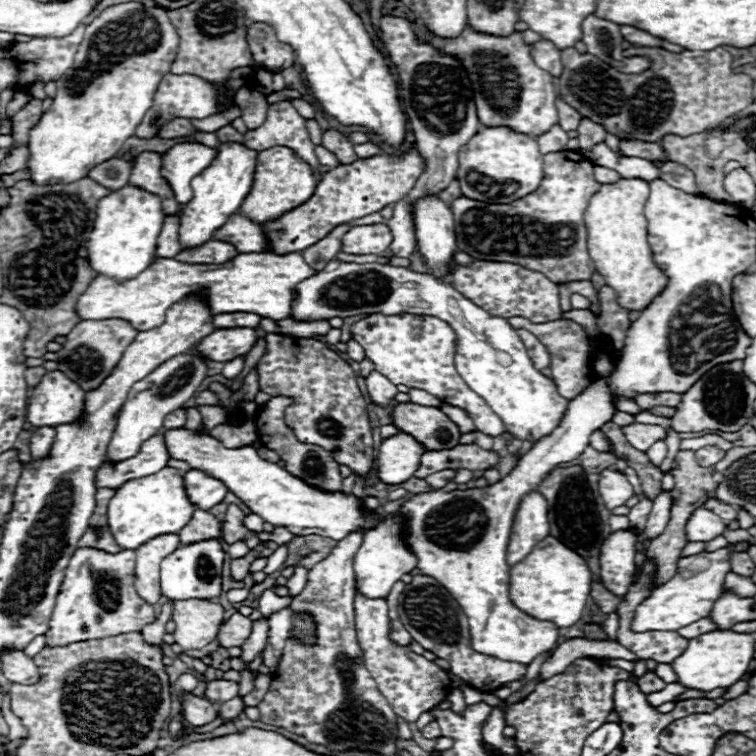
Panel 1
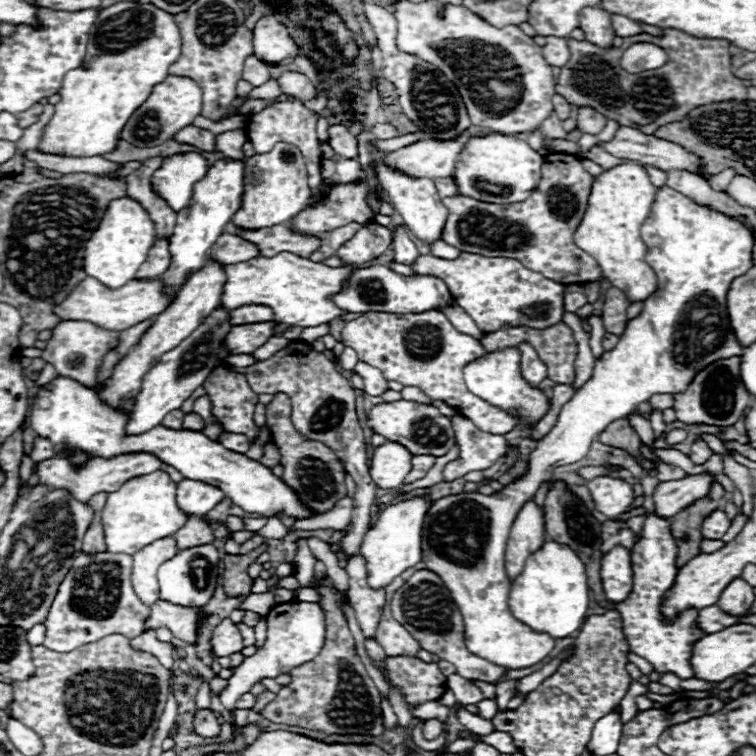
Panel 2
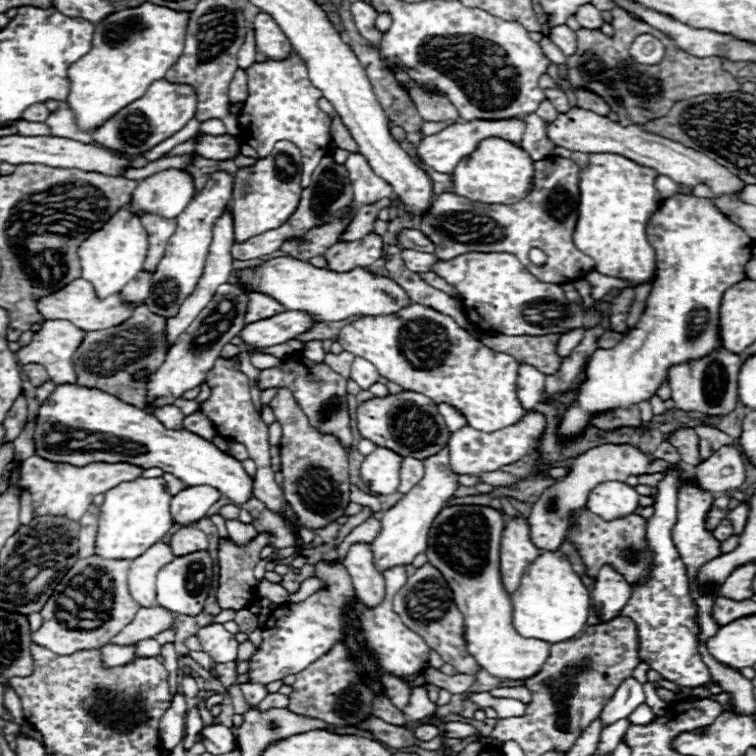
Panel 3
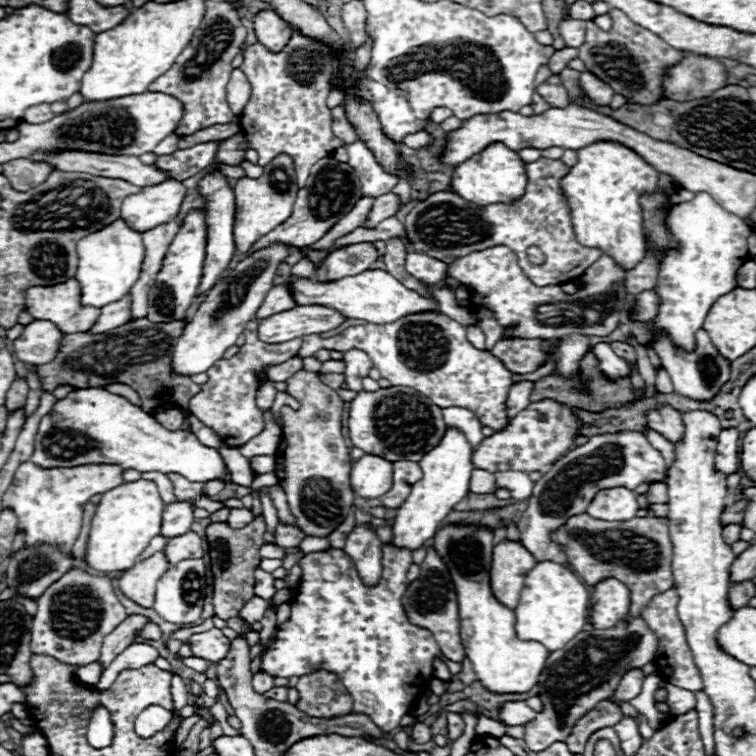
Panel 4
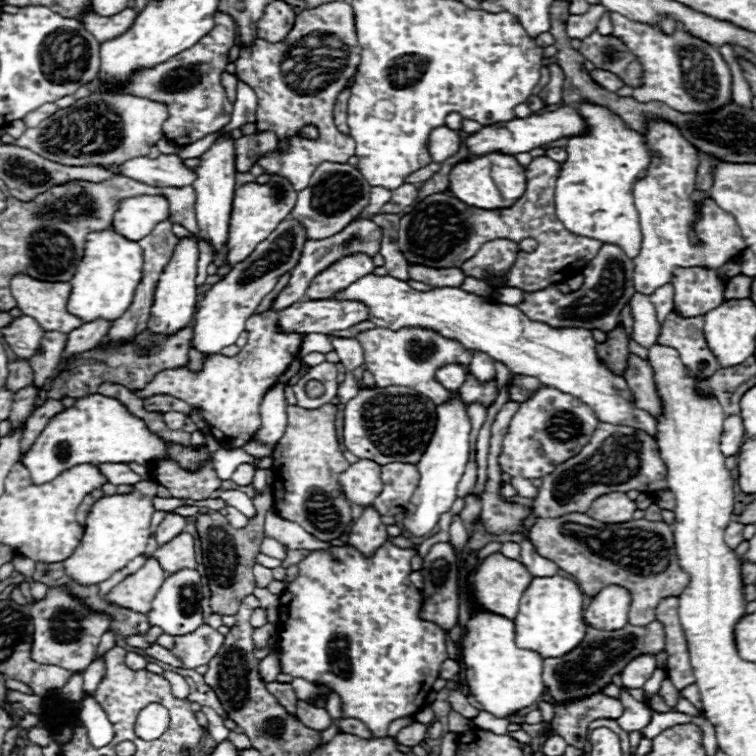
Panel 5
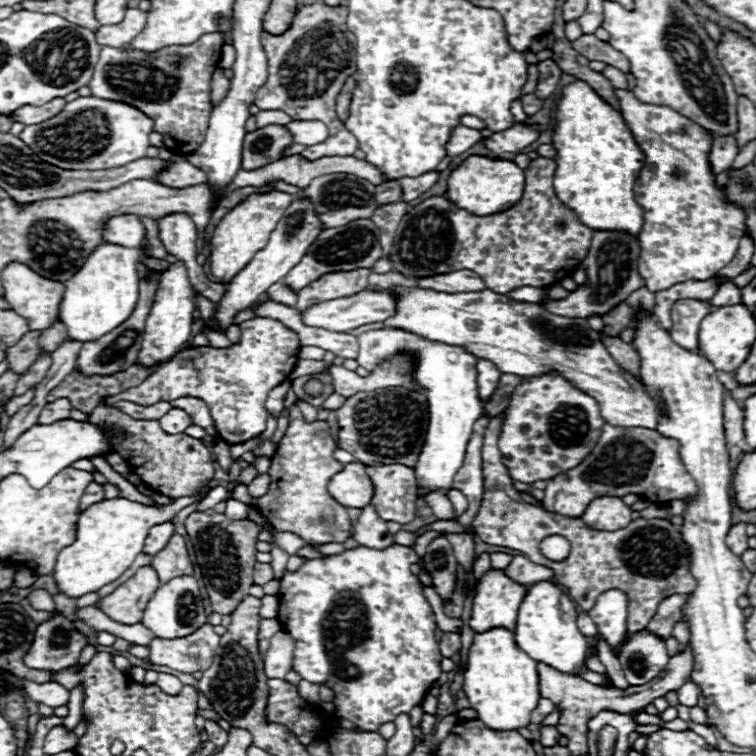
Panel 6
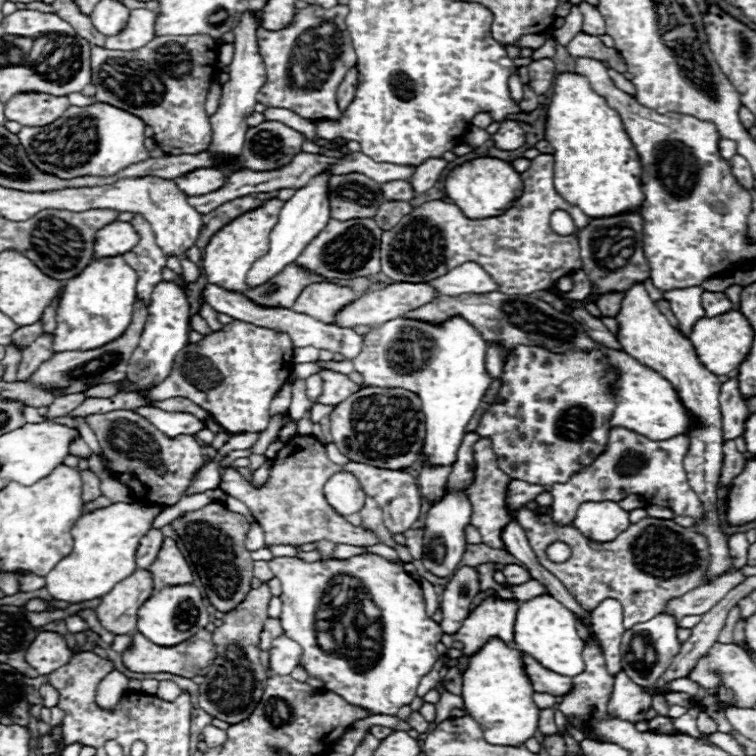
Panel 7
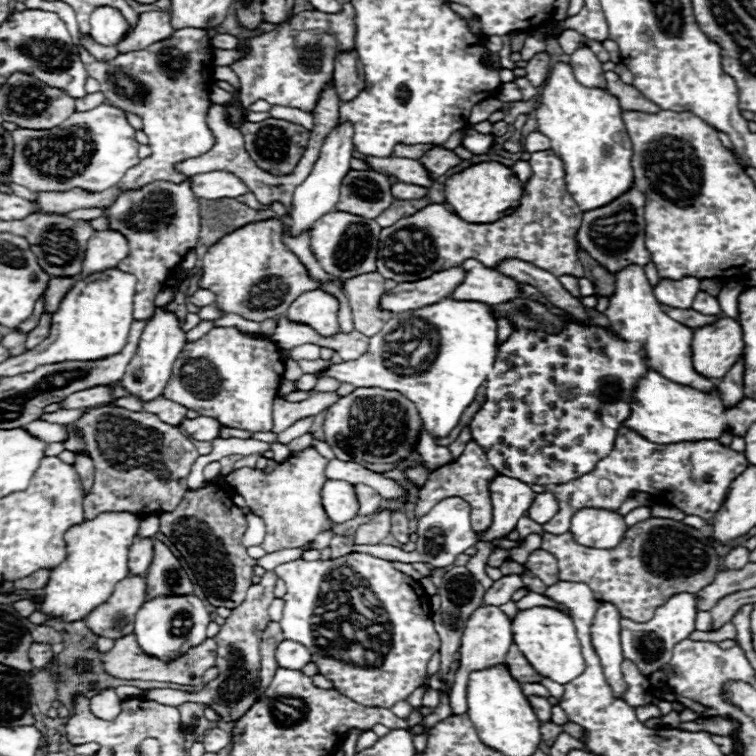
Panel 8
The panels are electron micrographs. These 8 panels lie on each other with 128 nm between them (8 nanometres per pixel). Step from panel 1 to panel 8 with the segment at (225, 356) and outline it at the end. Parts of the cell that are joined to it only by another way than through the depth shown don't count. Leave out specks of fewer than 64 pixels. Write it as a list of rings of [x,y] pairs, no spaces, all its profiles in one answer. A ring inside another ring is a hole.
[[[462,266],[448,268],[442,272],[434,272],[434,276],[426,280],[418,280],[414,284],[398,284],[392,292],[382,298],[382,308],[398,314],[414,308],[422,308],[428,304],[436,304],[442,298],[450,298],[458,284],[466,278],[466,270]]]

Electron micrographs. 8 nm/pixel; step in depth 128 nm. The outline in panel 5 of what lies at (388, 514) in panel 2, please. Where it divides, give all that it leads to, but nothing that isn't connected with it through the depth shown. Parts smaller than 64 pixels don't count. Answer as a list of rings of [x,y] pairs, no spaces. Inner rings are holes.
[[[444,364],[436,370],[436,380],[448,390],[452,392],[452,398],[444,404],[436,406],[436,428],[434,428],[434,436],[426,448],[426,452],[422,454],[420,462],[416,464],[420,480],[418,480],[418,488],[406,508],[406,518],[404,518],[404,528],[412,534],[412,536],[426,536],[432,532],[432,528],[438,522],[438,516],[448,512],[456,500],[456,486],[464,474],[464,468],[468,464],[468,452],[470,452],[470,432],[472,432],[472,424],[466,412],[466,402],[460,398],[458,390],[460,386],[466,382],[466,374],[468,370],[462,364]]]

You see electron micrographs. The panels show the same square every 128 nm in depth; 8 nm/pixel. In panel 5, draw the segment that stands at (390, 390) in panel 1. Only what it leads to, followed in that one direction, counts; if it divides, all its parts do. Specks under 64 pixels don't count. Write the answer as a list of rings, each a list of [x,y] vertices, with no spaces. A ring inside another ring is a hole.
[[[332,334],[328,338],[332,342],[332,348],[338,352],[340,362],[346,366],[348,376],[356,366],[364,364],[364,350],[358,344],[358,340],[354,340],[354,338],[338,338],[338,336],[332,336]],[[346,380],[346,384],[340,384],[340,388],[338,388],[338,400],[340,400],[340,404],[346,404],[348,400],[352,400],[354,396],[358,394],[358,388],[356,388],[356,384],[348,384],[348,380]]]

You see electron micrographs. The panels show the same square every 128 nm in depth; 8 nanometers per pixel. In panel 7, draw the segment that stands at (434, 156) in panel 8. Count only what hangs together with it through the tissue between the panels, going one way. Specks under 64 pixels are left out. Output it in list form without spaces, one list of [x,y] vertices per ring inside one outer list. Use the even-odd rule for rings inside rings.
[[[428,158],[428,160],[424,160],[416,168],[414,176],[410,178],[410,184],[414,186],[414,192],[416,194],[422,194],[422,192],[430,190],[438,182],[438,178],[440,178],[442,170],[446,168],[446,164],[448,162],[444,158]]]

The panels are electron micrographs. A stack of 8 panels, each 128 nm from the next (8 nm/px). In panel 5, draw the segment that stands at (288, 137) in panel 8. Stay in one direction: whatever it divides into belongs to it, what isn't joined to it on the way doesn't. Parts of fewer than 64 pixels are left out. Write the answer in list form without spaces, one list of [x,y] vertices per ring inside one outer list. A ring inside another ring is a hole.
[[[258,132],[236,140],[236,170],[250,172],[260,156],[266,156],[276,148],[274,132]]]

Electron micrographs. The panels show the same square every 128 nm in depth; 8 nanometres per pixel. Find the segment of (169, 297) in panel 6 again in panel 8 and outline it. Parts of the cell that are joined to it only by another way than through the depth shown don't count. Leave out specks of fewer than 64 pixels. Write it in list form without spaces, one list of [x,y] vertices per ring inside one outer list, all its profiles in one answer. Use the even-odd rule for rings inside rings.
[[[156,308],[154,312],[156,314],[152,318],[148,318],[148,324],[140,336],[136,356],[134,356],[134,360],[130,360],[130,364],[122,376],[122,388],[142,402],[150,402],[150,400],[162,396],[162,392],[170,380],[170,374],[172,374],[172,364],[186,344],[186,336],[180,326],[180,320],[174,314],[164,312],[162,308]]]

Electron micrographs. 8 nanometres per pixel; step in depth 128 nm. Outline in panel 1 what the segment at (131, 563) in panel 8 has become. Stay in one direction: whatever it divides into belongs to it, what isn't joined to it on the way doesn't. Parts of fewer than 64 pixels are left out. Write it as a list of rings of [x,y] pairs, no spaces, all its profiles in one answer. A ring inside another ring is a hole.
[[[194,470],[184,474],[184,490],[188,500],[200,510],[210,510],[212,506],[220,504],[228,492],[222,482],[210,480],[210,476]]]

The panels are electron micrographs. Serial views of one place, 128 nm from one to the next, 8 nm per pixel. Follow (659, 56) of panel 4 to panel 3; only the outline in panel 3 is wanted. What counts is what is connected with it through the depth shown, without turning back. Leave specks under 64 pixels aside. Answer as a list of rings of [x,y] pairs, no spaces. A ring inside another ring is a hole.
[[[614,8],[612,12],[612,26],[614,36],[606,36],[600,30],[578,30],[578,52],[568,58],[568,66],[564,72],[564,78],[572,82],[574,88],[584,86],[596,94],[600,94],[610,108],[620,116],[622,126],[630,124],[644,124],[652,118],[664,116],[674,102],[694,98],[700,94],[722,94],[722,92],[734,92],[740,90],[740,84],[734,76],[730,76],[726,70],[722,70],[722,58],[708,56],[698,58],[692,54],[682,52],[668,36],[662,32],[650,28],[646,22],[630,18],[630,14],[622,8]],[[640,34],[654,34],[664,46],[666,54],[660,64],[644,66],[632,60],[630,56],[630,44]]]

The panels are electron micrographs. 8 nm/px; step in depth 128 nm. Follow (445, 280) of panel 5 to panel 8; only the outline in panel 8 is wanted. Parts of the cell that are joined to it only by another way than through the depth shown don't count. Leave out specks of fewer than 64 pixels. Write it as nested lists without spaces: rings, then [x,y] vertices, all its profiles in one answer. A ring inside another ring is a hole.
[[[470,258],[464,262],[466,278],[454,290],[454,300],[474,300],[486,304],[506,304],[522,296],[522,284],[514,278],[486,268],[482,262]]]

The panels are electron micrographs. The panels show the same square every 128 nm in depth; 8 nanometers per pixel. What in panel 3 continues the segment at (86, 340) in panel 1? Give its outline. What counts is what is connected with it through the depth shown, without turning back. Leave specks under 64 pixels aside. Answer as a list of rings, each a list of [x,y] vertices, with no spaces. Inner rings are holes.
[[[44,320],[42,328],[34,332],[32,342],[16,352],[22,364],[42,364],[54,384],[74,384],[76,376],[70,356],[82,342],[84,332],[68,320]]]

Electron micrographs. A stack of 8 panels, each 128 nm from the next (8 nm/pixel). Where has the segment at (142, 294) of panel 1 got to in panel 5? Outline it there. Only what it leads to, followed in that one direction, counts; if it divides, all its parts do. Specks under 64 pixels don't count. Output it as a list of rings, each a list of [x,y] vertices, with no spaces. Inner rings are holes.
[[[14,274],[10,280],[10,292],[16,300],[16,306],[24,316],[30,316],[42,324],[46,330],[56,332],[72,332],[82,326],[78,318],[68,314],[66,304],[70,296],[70,282],[66,284],[50,284],[42,280],[34,280],[26,274]],[[364,276],[350,284],[350,288],[338,292],[336,298],[364,302],[372,312],[370,322],[380,328],[428,328],[444,338],[456,340],[468,352],[486,352],[514,374],[538,378],[542,384],[578,396],[584,404],[594,408],[602,422],[632,426],[648,434],[656,432],[656,420],[628,400],[632,398],[632,392],[626,386],[626,380],[600,362],[596,354],[596,340],[586,328],[552,328],[544,322],[528,320],[518,306],[492,302],[450,286],[420,292],[392,276]]]

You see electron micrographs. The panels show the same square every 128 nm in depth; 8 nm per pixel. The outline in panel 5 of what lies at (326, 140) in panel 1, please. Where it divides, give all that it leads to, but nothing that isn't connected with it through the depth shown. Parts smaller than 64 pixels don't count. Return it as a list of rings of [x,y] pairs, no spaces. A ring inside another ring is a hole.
[[[344,88],[338,98],[336,98],[336,106],[334,106],[334,122],[336,122],[336,128],[344,134],[348,134],[348,124],[346,124],[346,108],[348,108],[348,98],[350,98],[350,88]]]

